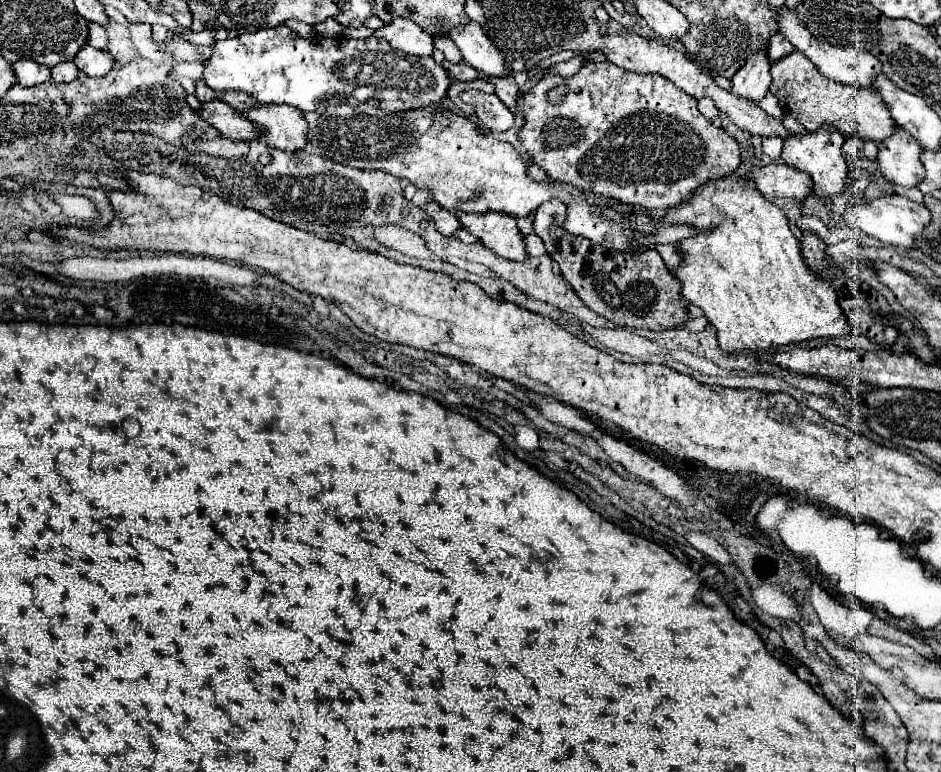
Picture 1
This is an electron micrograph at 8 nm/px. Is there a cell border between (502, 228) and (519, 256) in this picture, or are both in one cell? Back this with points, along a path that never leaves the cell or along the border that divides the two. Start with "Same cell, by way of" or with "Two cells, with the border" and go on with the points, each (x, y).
Same cell, by way of (518, 251)

